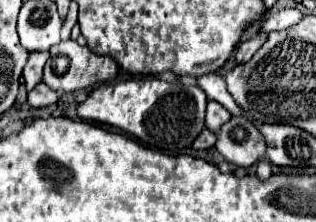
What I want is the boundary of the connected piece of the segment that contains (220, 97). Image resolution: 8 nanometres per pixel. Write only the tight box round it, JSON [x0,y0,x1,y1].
[196,70,246,116]

